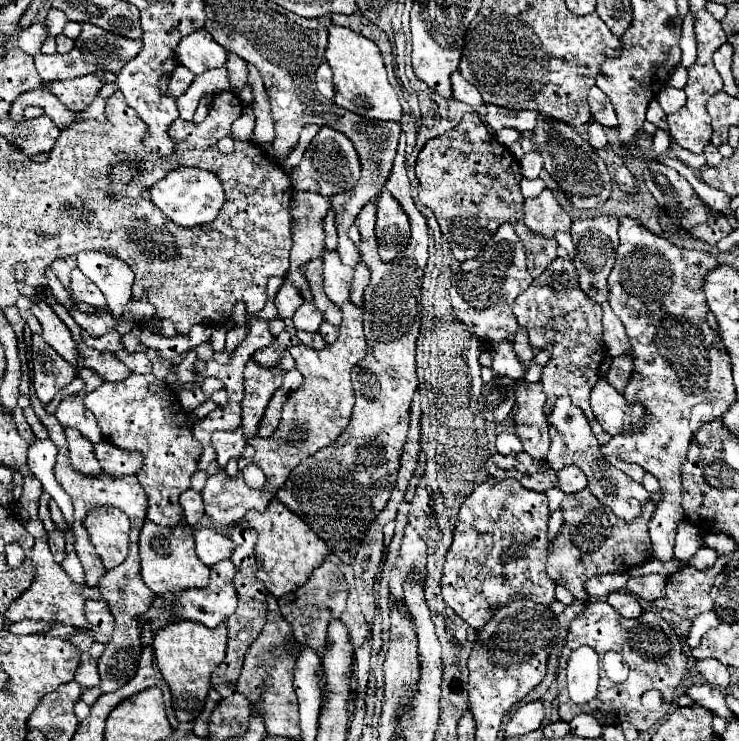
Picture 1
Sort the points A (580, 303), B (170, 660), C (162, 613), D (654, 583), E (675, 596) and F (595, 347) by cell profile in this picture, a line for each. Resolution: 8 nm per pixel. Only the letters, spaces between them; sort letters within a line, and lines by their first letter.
A F
B
C
D
E

